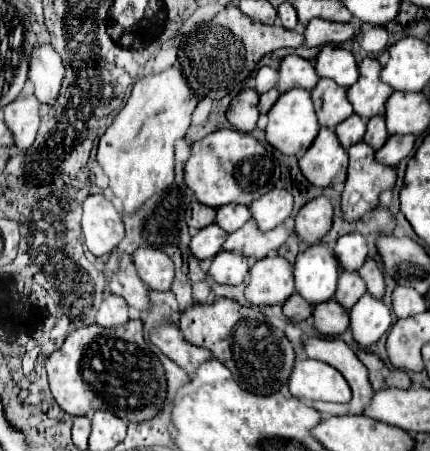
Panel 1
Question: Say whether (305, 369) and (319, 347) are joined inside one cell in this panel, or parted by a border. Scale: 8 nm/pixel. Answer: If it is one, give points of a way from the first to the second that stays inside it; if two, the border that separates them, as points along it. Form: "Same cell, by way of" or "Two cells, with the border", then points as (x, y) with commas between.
Two cells, with the border (302, 356), (321, 360), (326, 362), (326, 364), (336, 367), (336, 370), (339, 370), (344, 375), (353, 392), (350, 402)

